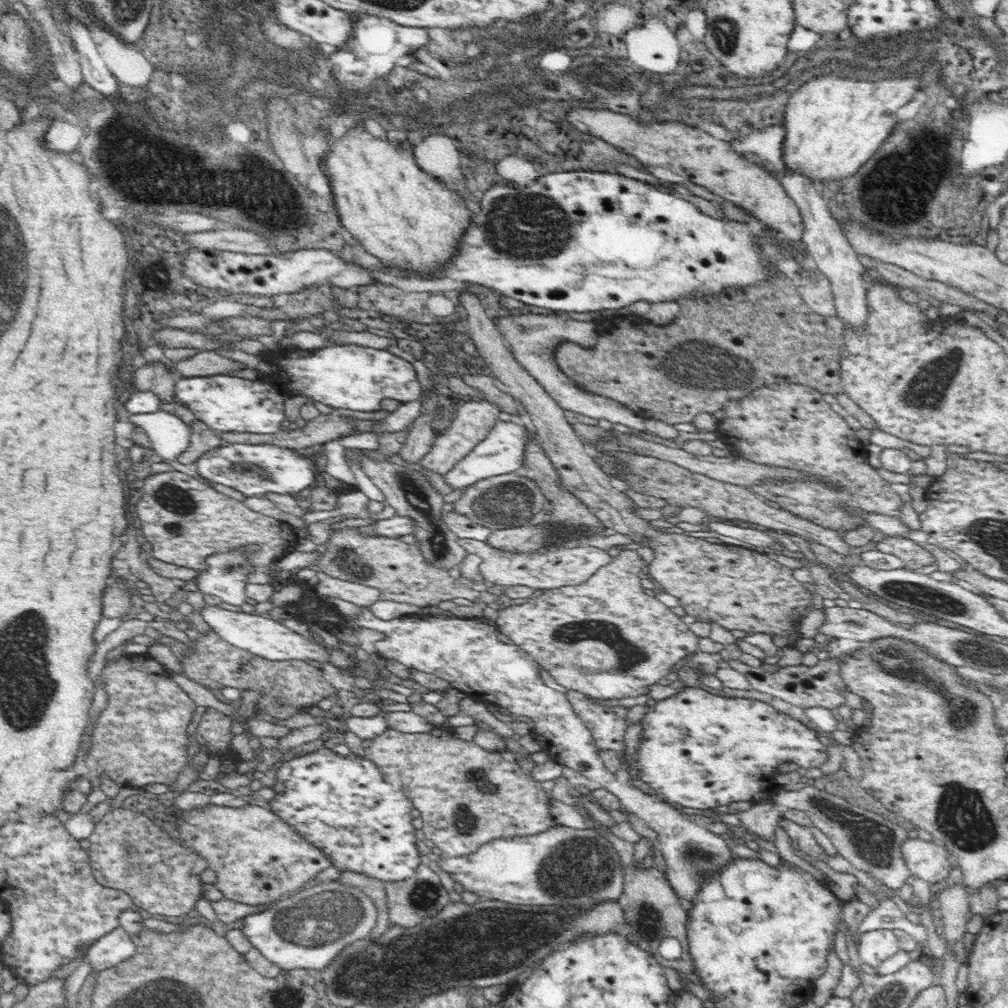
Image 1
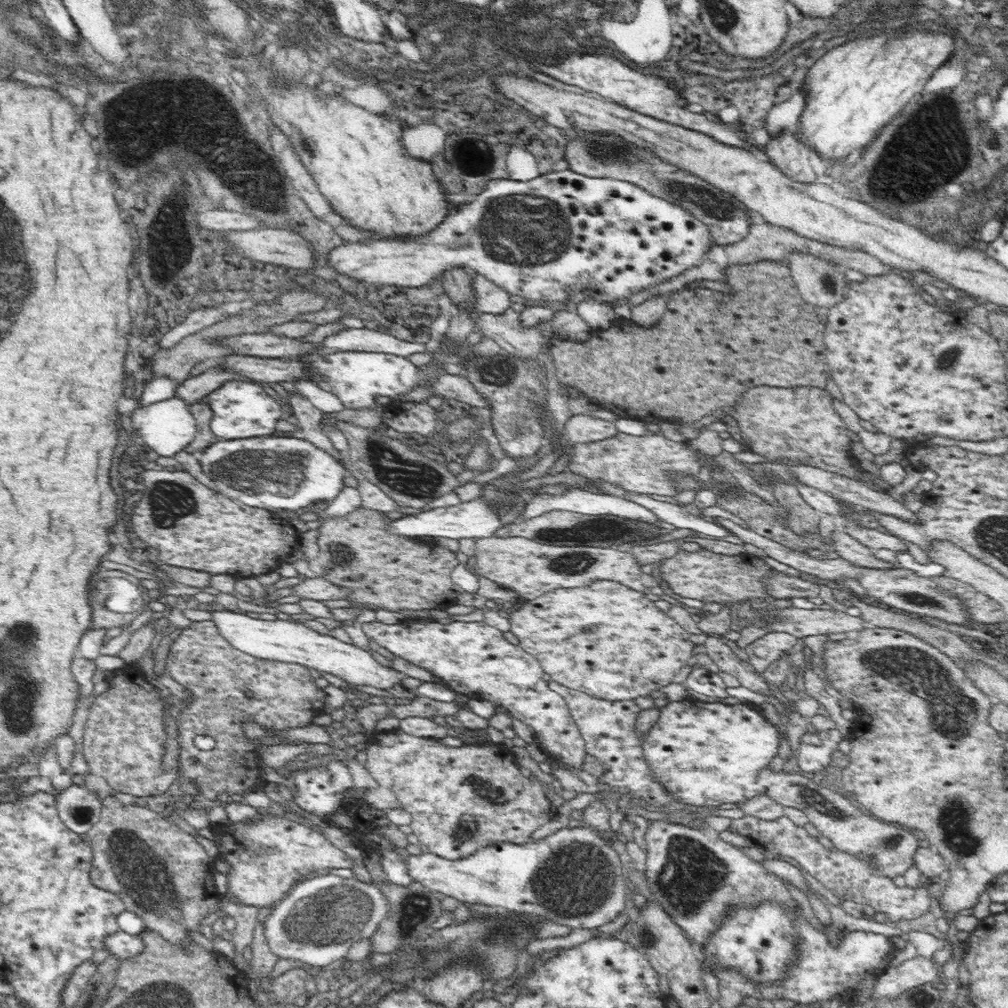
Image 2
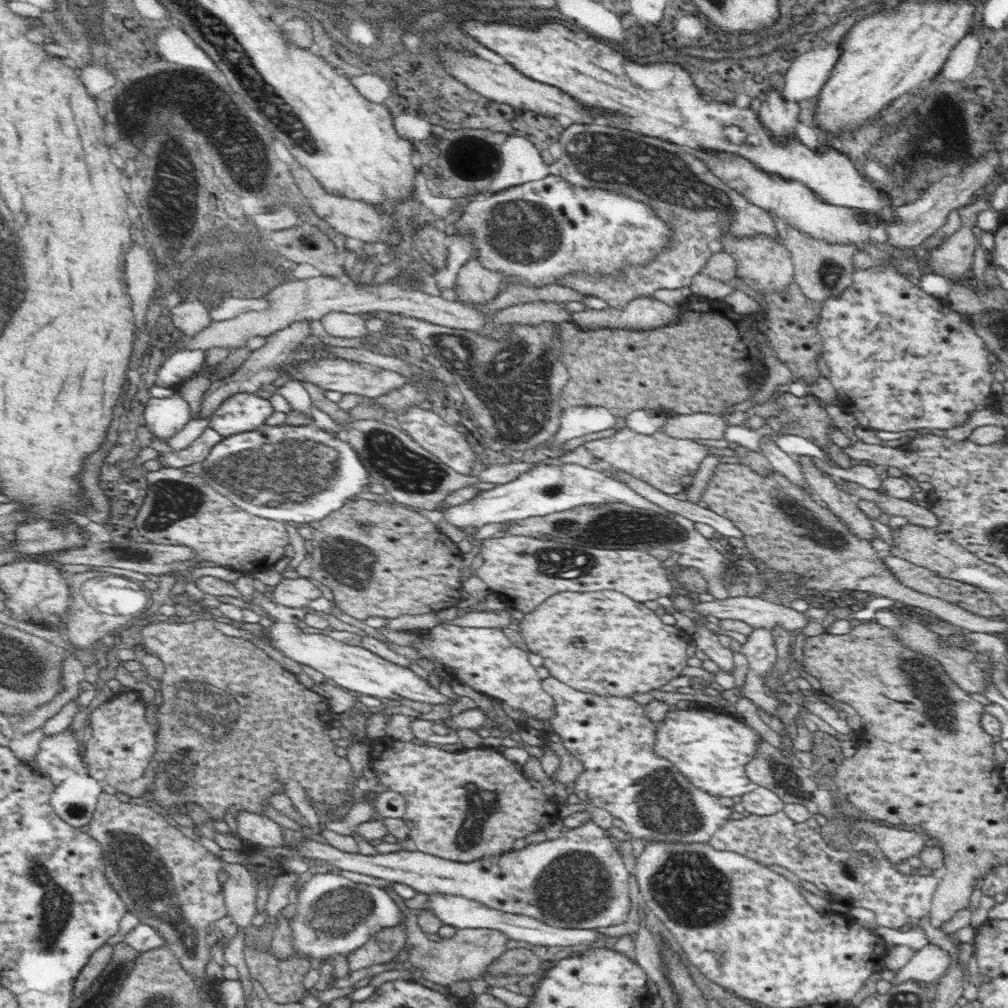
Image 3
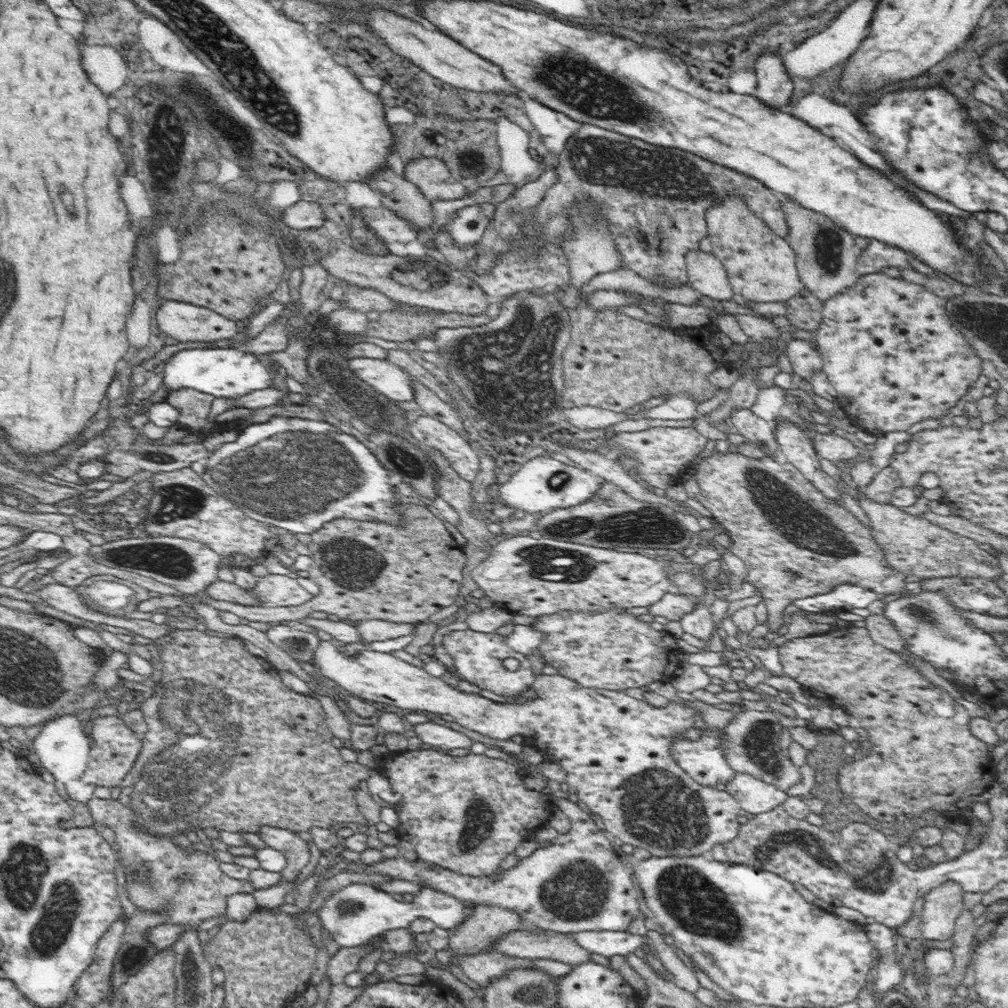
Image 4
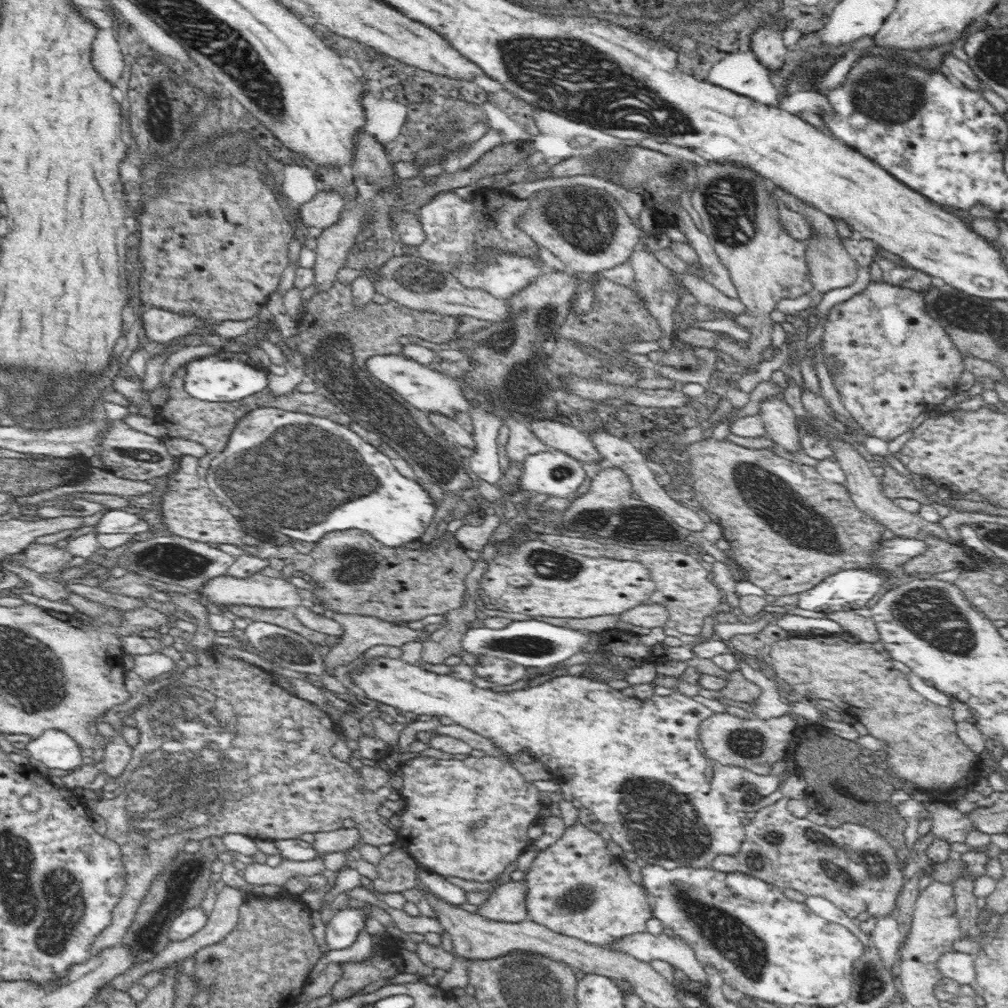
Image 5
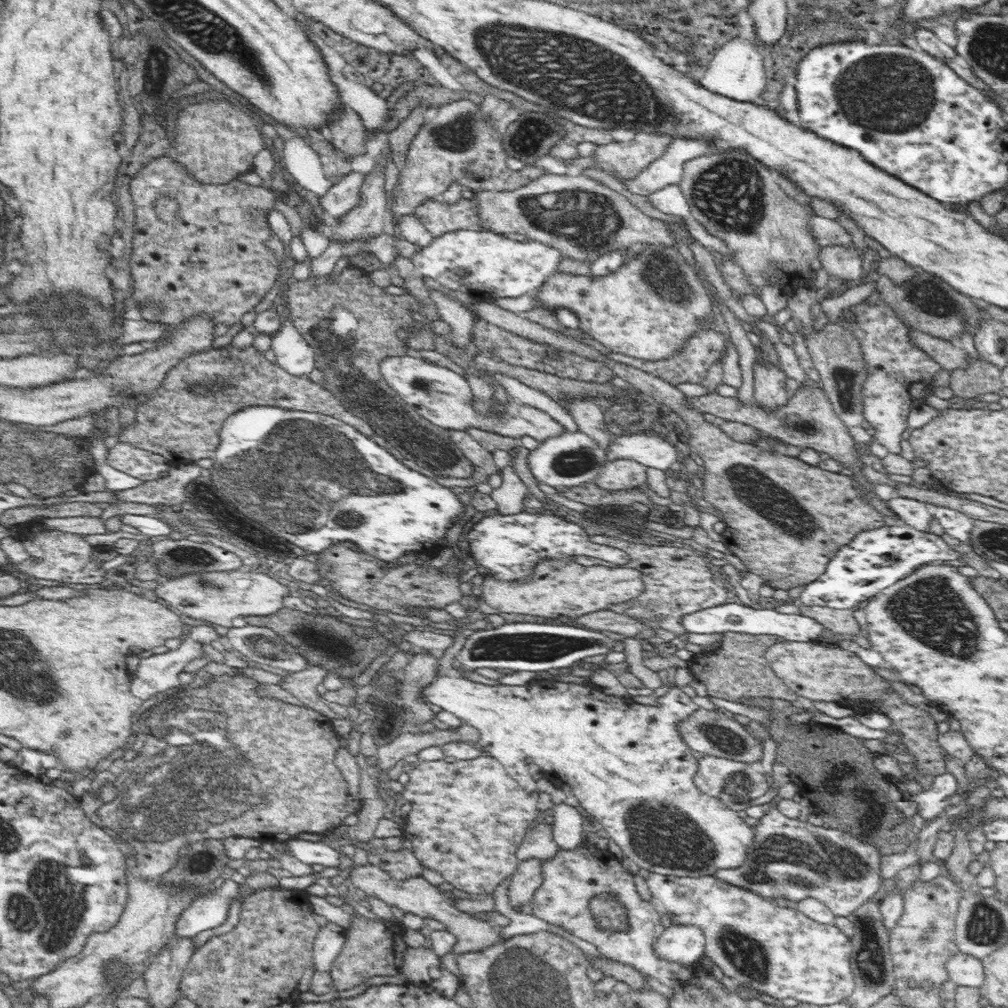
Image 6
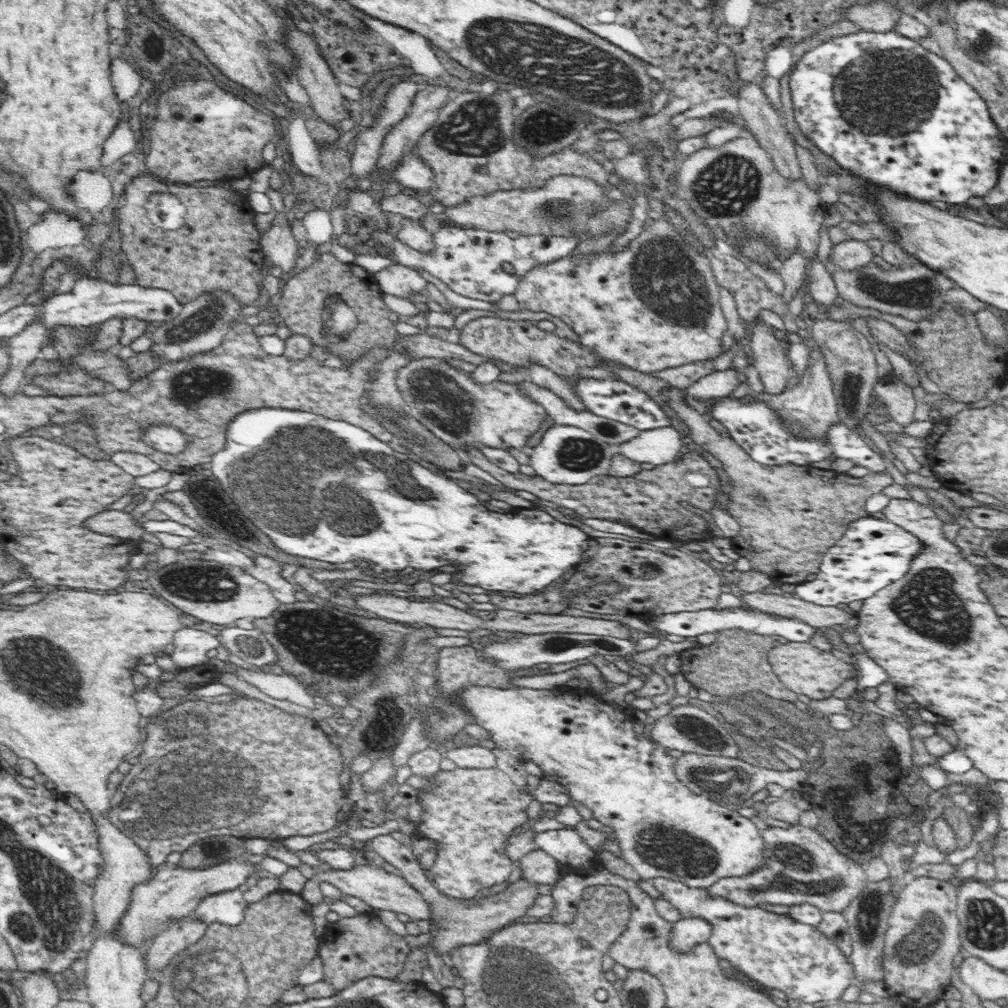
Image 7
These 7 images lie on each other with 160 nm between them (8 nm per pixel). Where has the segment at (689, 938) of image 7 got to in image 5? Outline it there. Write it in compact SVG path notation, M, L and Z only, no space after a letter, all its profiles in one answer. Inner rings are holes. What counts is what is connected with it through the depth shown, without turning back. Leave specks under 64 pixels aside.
M644 931L612 941L609 949L648 963L651 960L664 960L682 969L691 980L708 987L703 964L698 962L692 946L680 936L670 937L664 933L652 935Z

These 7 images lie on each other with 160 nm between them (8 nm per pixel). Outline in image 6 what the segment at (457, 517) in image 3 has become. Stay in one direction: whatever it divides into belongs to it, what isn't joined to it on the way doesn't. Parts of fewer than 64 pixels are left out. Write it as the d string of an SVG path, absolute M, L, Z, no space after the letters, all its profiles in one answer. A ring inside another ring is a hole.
M576 430L565 431L564 434L542 441L536 449L529 452L527 462L537 482L548 484L558 490L593 482L608 461L606 457L606 450L602 450L587 434Z

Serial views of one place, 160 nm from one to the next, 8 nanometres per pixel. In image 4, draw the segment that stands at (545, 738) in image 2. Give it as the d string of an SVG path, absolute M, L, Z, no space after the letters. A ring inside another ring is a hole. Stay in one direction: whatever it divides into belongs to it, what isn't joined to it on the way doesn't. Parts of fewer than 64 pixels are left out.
M454 630L449 632L443 646L453 657L454 667L464 681L468 681L482 690L491 690L500 696L511 696L518 700L530 700L537 676L534 675L532 664L526 655L517 654L504 637L496 633L475 632L474 630ZM506 658L520 661L518 670L506 670L503 666Z

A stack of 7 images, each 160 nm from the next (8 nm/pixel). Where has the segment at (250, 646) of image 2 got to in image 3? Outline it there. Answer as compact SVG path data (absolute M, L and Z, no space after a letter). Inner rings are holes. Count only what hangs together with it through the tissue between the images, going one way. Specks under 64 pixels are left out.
M256 590L252 596L254 604L274 617L276 622L274 621L274 624L268 630L262 628L260 624L248 624L248 622L233 625L256 635L256 638L264 641L264 643L281 652L284 656L299 662L300 665L312 667L314 670L322 673L327 681L335 682L338 687L360 693L361 695L375 696L389 704L397 703L402 698L428 702L432 706L436 704L451 704L452 706L458 701L456 700L452 703L448 697L438 691L438 688L432 687L428 680L420 678L412 670L396 665L381 656L373 654L371 651L358 646L342 644L342 642L338 642L338 640L334 640L334 638L324 634L308 634L308 632L304 632L296 624L305 620L307 612L304 608L295 609L274 603L269 595Z

